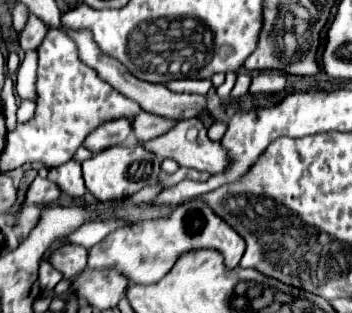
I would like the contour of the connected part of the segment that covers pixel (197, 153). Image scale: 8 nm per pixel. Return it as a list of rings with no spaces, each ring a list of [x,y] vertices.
[[[190,118],[190,120],[182,120],[178,122],[174,128],[170,128],[166,134],[150,140],[144,144],[144,148],[148,148],[150,152],[154,152],[160,158],[172,158],[176,160],[180,166],[188,166],[188,168],[196,168],[200,172],[208,172],[208,174],[220,174],[230,166],[230,156],[228,150],[220,144],[208,138],[206,134],[206,126],[200,118]]]

